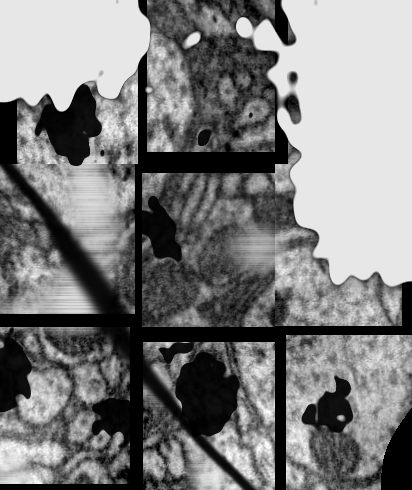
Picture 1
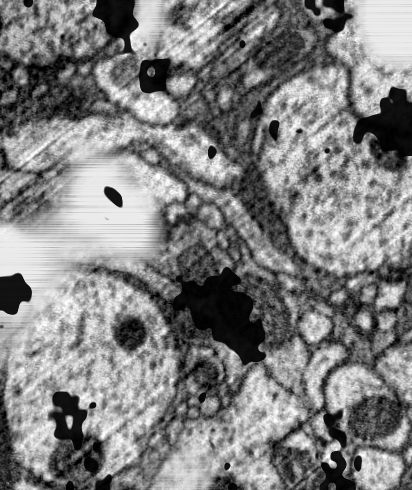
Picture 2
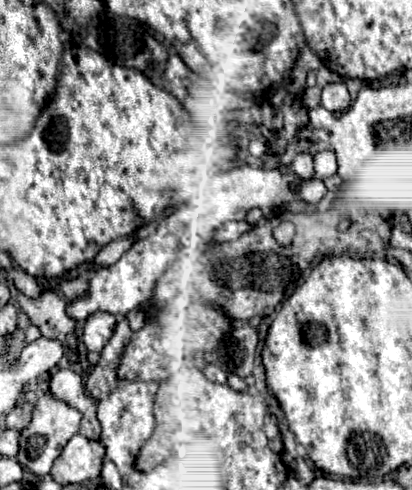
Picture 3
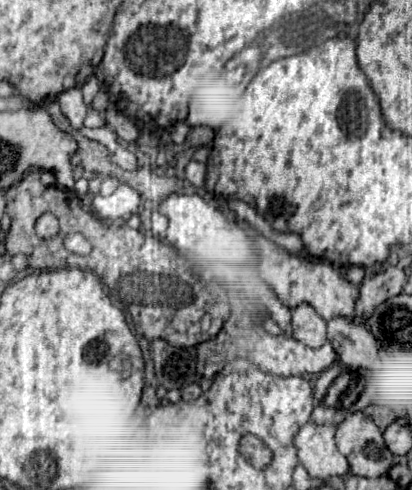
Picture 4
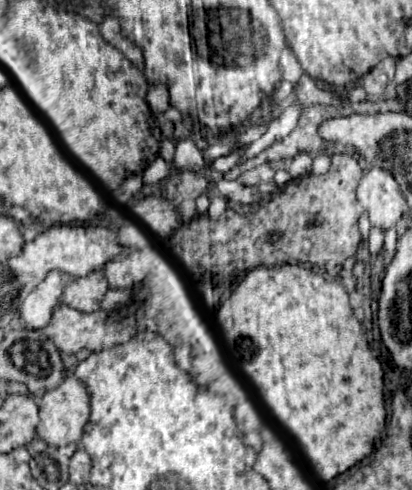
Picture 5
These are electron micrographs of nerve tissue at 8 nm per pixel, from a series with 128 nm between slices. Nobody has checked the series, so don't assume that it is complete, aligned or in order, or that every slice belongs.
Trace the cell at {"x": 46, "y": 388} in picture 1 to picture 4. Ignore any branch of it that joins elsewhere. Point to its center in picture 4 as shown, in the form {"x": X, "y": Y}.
{"x": 314, "y": 445}

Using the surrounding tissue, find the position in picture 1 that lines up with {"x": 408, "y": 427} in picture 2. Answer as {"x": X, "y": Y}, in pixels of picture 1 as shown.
{"x": 31, "y": 338}

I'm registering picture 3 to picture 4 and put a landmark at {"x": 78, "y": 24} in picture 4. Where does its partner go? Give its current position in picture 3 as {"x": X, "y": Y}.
{"x": 336, "y": 10}

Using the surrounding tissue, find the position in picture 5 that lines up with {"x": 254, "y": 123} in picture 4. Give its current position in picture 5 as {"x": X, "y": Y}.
{"x": 115, "y": 98}

